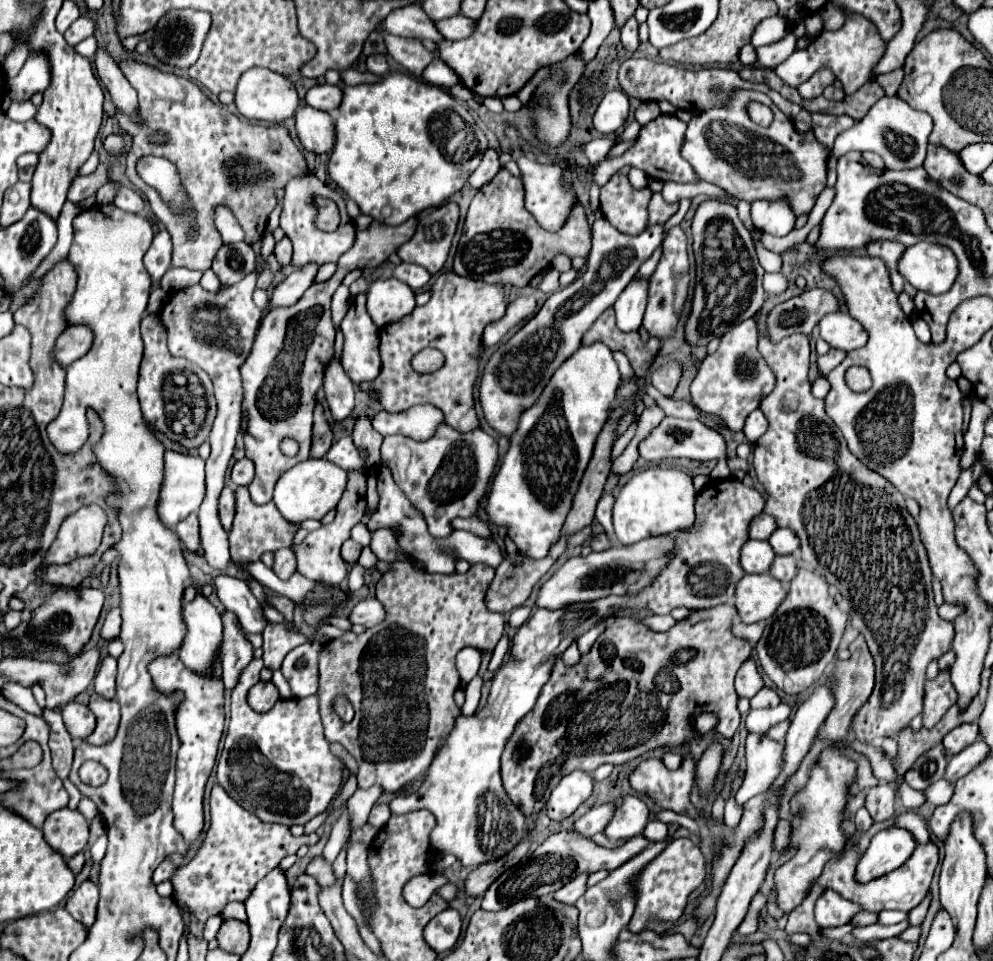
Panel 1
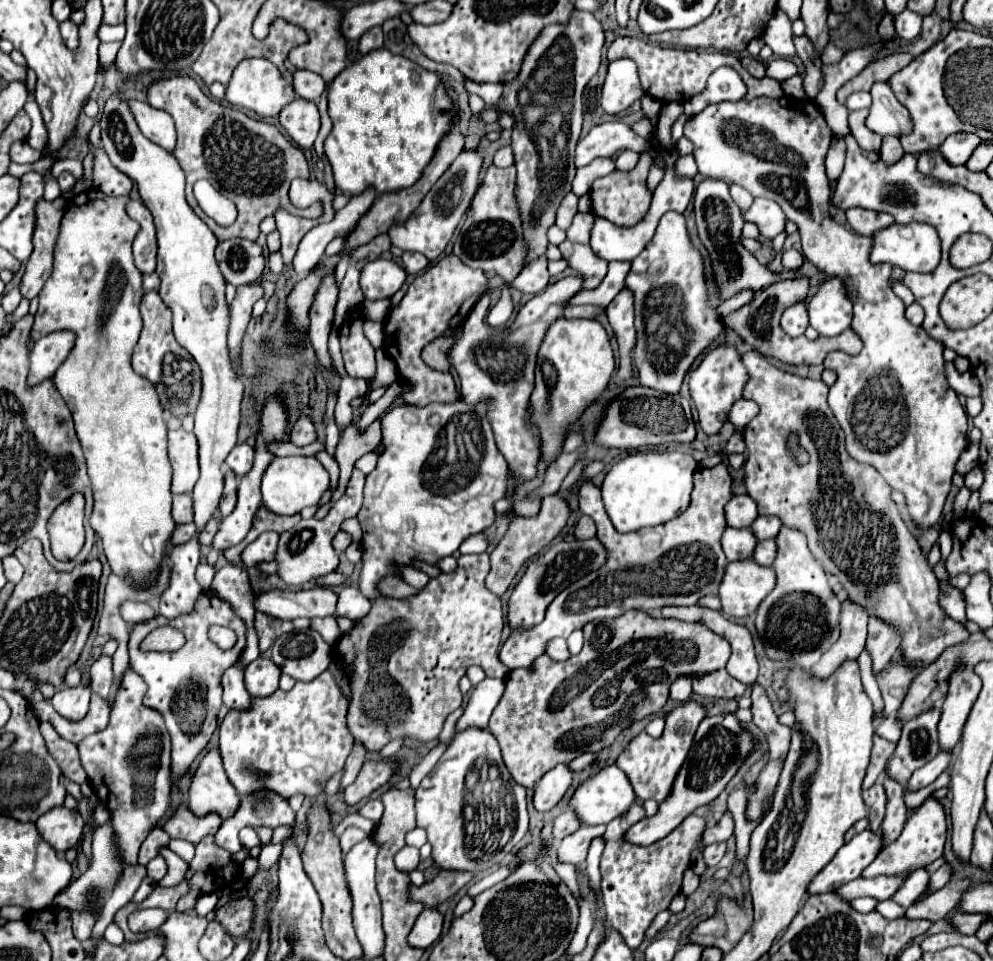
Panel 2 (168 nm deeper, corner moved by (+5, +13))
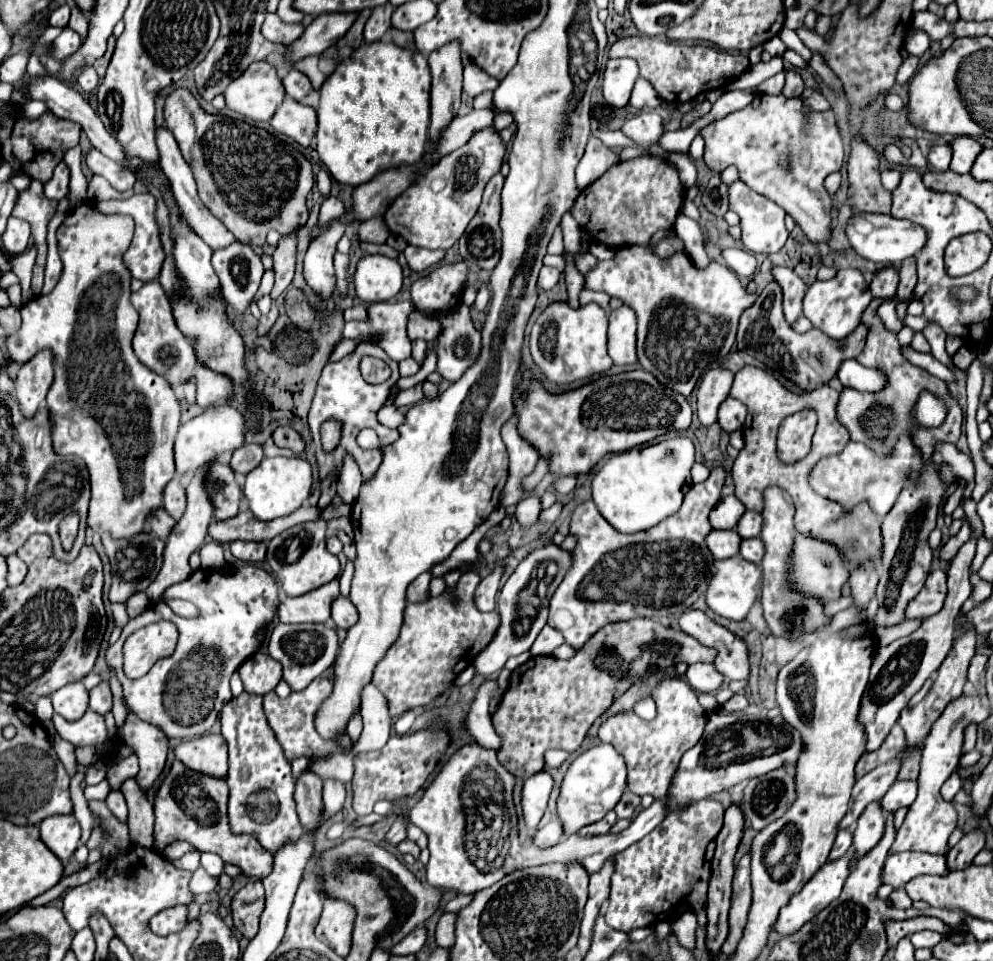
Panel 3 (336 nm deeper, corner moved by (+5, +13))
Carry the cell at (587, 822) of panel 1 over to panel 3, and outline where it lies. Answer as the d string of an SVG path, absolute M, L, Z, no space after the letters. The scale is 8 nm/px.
M553 819L551 823L547 823L543 829L539 829L535 833L535 845L537 847L553 847L555 843L559 843L561 837L563 837L563 827L561 827L559 819Z

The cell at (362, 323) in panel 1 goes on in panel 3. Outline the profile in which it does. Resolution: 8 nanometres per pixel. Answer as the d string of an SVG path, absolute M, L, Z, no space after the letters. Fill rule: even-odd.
M361 343L353 353L345 355L341 361L335 361L331 365L327 365L321 373L321 379L319 379L319 385L317 385L317 393L315 393L315 399L313 399L313 405L311 405L311 411L309 411L309 427L311 427L311 433L313 433L313 447L315 447L315 455L317 455L317 461L319 461L319 475L325 477L333 467L341 469L341 459L343 459L343 453L349 451L359 467L361 467L361 473L363 473L363 479L369 479L377 467L381 465L381 459L383 459L383 447L385 445L391 445L393 441L397 441L399 437L399 431L397 429L387 429L383 425L377 423L377 409L383 407L383 403L387 401L389 397L389 391L391 387L397 383L399 379L399 369L397 369L397 363L393 359L387 357L387 353L379 347L379 345L373 345L373 343ZM363 355L371 355L371 357L377 357L381 361L385 361L389 367L391 367L391 377L385 381L385 383L379 383L379 385L371 385L367 383L361 373L359 373L359 359ZM329 419L335 419L341 423L341 441L339 445L335 447L335 451L325 451L321 441L319 441L319 431L321 431L321 425ZM363 427L371 427L375 429L377 437L379 437L379 443L381 447L375 447L375 449L361 449L357 445L357 435Z

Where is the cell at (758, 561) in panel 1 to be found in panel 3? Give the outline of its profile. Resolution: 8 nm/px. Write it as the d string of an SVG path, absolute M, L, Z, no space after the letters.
M719 529L709 533L709 551L715 559L729 559L739 555L739 541L743 537L735 529Z

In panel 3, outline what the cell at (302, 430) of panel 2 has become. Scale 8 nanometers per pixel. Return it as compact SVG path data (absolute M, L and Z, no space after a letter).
M277 427L273 433L273 441L277 447L287 447L287 449L297 451L297 453L305 449L303 437L293 427Z

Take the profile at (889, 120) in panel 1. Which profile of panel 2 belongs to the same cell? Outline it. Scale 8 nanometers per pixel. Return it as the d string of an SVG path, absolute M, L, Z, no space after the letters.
M875 83L871 89L873 105L867 117L867 127L879 135L903 137L911 131L911 119L907 109L895 99L895 93L887 83Z

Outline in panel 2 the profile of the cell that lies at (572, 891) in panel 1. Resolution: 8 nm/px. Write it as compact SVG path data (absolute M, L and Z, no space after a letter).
M597 825L597 827L579 827L573 835L569 835L567 839L563 839L559 843L559 861L563 863L573 863L579 865L585 861L589 845L595 837L601 837L605 833L605 825Z

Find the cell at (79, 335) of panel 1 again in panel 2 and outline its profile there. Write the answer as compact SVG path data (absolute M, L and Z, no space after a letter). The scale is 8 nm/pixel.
M55 331L35 341L29 355L27 385L33 387L45 379L51 379L57 367L69 355L71 347L75 345L73 341L75 341L75 335L71 335L71 331Z

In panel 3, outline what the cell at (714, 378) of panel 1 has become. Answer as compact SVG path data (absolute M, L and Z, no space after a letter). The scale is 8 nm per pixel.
M707 369L697 387L697 415L703 427L717 423L719 405L729 397L733 373L727 369Z

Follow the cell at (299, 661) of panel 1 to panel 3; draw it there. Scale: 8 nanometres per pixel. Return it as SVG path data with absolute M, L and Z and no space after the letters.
M277 623L273 629L267 651L269 655L283 665L283 679L289 683L293 691L305 689L315 677L323 675L337 655L337 635L329 623Z

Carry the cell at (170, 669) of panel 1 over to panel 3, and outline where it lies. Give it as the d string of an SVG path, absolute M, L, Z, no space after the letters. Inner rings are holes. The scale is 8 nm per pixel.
M241 565L241 567L235 569L235 573L217 573L217 571L213 573L209 569L201 569L201 571L193 573L187 581L169 587L165 591L165 599L191 601L199 607L201 615L197 619L183 619L177 613L173 613L173 609L167 603L151 605L143 615L131 619L123 627L117 643L113 643L107 649L107 663L117 671L117 679L123 685L125 703L139 719L143 719L147 723L153 723L153 725L159 725L169 739L195 739L199 735L209 733L209 729L213 727L213 723L215 723L219 711L223 709L225 701L229 701L233 697L231 689L229 689L229 679L231 679L233 671L247 657L251 657L259 649L261 643L257 641L255 633L259 629L267 627L267 623L275 617L277 605L279 605L279 587L267 571L263 571L261 567L255 567L255 565ZM157 619L169 619L177 625L179 643L175 647L175 653L169 655L167 659L159 659L159 663L155 663L145 677L135 679L135 681L127 679L127 675L123 673L123 643L127 641L127 637L131 633L135 633L137 629L149 625L149 623L155 623Z

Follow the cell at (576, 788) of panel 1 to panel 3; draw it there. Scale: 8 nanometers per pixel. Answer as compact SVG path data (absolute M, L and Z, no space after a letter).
M541 771L525 781L521 801L523 801L525 823L529 829L535 829L537 823L541 821L541 817L547 809L547 801L553 791L553 785L555 785L553 777L547 771Z

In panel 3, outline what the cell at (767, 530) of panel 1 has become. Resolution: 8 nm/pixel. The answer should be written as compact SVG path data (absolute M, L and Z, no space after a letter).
M733 495L723 497L719 501L719 507L715 507L709 515L713 529L735 529L735 523L739 523L739 515L743 515L745 507L735 499Z

